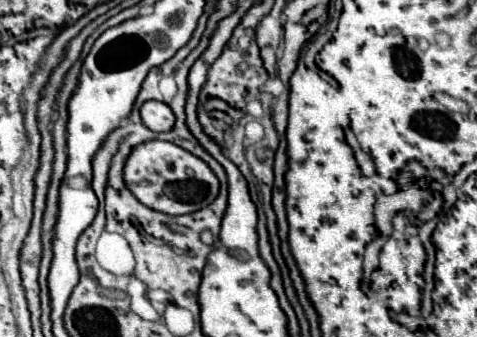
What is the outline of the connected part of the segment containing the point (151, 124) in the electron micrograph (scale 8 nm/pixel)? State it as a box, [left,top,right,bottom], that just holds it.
[141,100,175,132]

